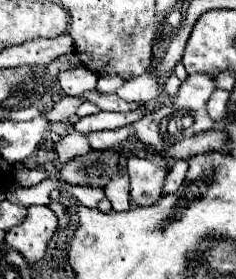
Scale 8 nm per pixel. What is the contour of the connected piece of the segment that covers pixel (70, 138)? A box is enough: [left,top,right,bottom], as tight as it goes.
[56,129,90,163]

